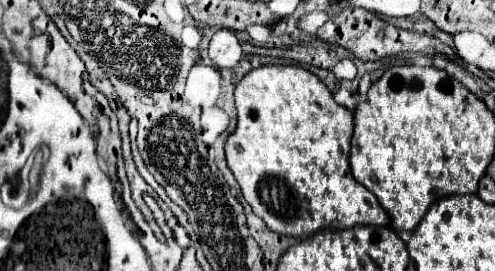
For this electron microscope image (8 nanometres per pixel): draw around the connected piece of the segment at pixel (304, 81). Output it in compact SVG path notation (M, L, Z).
M266 64L250 70L234 90L238 124L226 138L226 160L238 180L246 202L264 224L296 238L306 238L322 228L352 228L356 224L388 226L390 218L378 198L354 180L348 164L352 138L352 112L334 102L326 84L306 68Z

